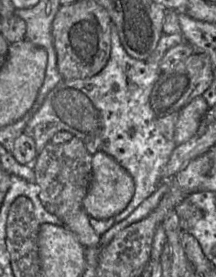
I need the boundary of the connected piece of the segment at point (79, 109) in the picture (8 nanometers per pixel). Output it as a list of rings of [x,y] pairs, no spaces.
[[[111,24],[111,54],[110,54],[109,61],[108,61],[107,65],[104,67],[104,69],[100,73],[98,73],[97,75],[92,76],[90,78],[61,80],[57,84],[57,86],[54,87],[48,93],[48,95],[45,98],[41,107],[32,116],[32,118],[28,121],[28,123],[26,124],[26,126],[23,130],[24,134],[26,134],[27,136],[31,137],[34,140],[37,154],[40,153],[49,142],[51,142],[51,138],[54,136],[54,134],[56,134],[59,131],[68,131],[73,136],[79,138],[83,142],[93,142],[96,145],[98,151],[102,151],[102,152],[108,154],[109,156],[111,156],[112,158],[114,158],[124,169],[126,169],[129,172],[129,174],[132,176],[132,178],[134,180],[134,184],[135,184],[134,195],[133,195],[130,203],[127,205],[127,207],[122,212],[120,212],[119,214],[117,214],[115,216],[115,224],[126,219],[144,200],[146,200],[149,196],[151,196],[156,191],[156,189],[158,188],[158,186],[161,183],[162,171],[165,168],[165,166],[167,165],[171,154],[173,153],[174,149],[177,146],[175,143],[175,140],[174,140],[174,134],[175,134],[175,126],[176,126],[176,123],[178,120],[179,113],[173,113],[168,116],[158,118],[151,109],[150,95],[151,95],[154,84],[156,83],[156,81],[158,80],[158,78],[161,74],[159,65],[160,65],[160,61],[162,60],[163,56],[165,55],[165,53],[169,49],[181,44],[182,42],[185,42],[185,40],[184,40],[181,33],[174,34],[174,35],[165,35],[164,34],[161,36],[154,52],[146,60],[138,60],[138,59],[132,58],[132,57],[130,57],[130,55],[128,55],[128,53],[126,52],[126,50],[124,49],[123,45],[120,42],[118,31],[117,31],[116,27],[113,24]]]

